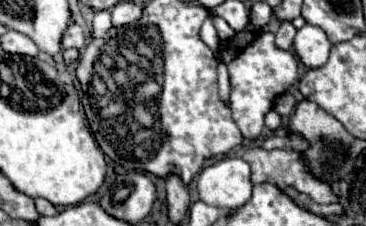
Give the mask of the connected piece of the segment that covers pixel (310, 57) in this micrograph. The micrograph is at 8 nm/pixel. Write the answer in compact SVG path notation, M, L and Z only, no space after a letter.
M304 24L296 38L294 38L294 50L298 58L308 66L308 68L320 68L328 60L330 54L330 40L324 30L312 24Z

